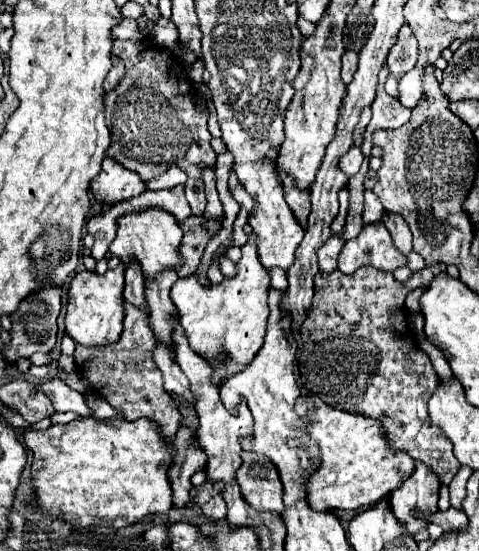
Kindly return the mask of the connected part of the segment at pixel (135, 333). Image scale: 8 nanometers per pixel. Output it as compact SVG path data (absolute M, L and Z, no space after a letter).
M124 304L126 318L124 318L124 330L118 338L118 342L110 346L94 346L84 348L76 346L74 358L78 370L82 370L84 378L90 384L104 384L100 388L100 394L124 414L124 418L152 418L154 422L162 424L162 434L166 438L174 438L178 430L178 414L174 414L174 406L170 406L170 394L162 386L162 372L152 360L154 350L154 332L148 326L146 314L138 310L132 304Z

